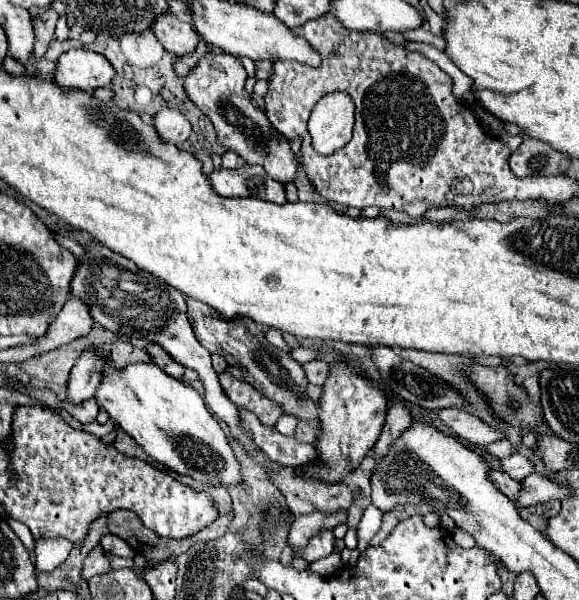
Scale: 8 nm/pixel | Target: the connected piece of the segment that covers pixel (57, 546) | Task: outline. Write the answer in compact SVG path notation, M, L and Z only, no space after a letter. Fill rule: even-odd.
M37 537L33 555L35 555L35 567L41 573L51 573L57 569L69 555L73 543L65 537Z

